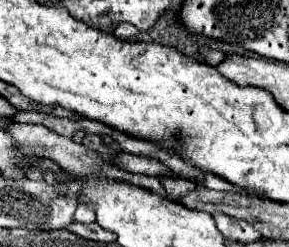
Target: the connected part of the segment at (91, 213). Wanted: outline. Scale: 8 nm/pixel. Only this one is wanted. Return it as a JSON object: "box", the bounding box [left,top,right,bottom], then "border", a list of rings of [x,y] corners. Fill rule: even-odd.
{"box":[75,201,95,223],"border":[[[81,201],[77,211],[75,211],[75,221],[79,221],[79,223],[93,223],[95,221],[95,209],[89,203]]]}

